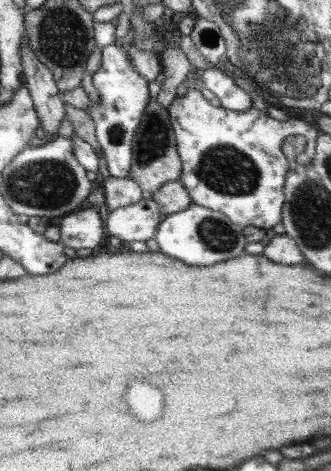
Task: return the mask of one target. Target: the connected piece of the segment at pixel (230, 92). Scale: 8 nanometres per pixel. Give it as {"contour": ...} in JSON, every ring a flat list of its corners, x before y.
{"contour":[[218,65,218,69,208,66,201,71,202,82,208,91,212,91,220,99,223,108,228,110,247,111,252,108,253,102,247,91,233,81,230,72]]}

